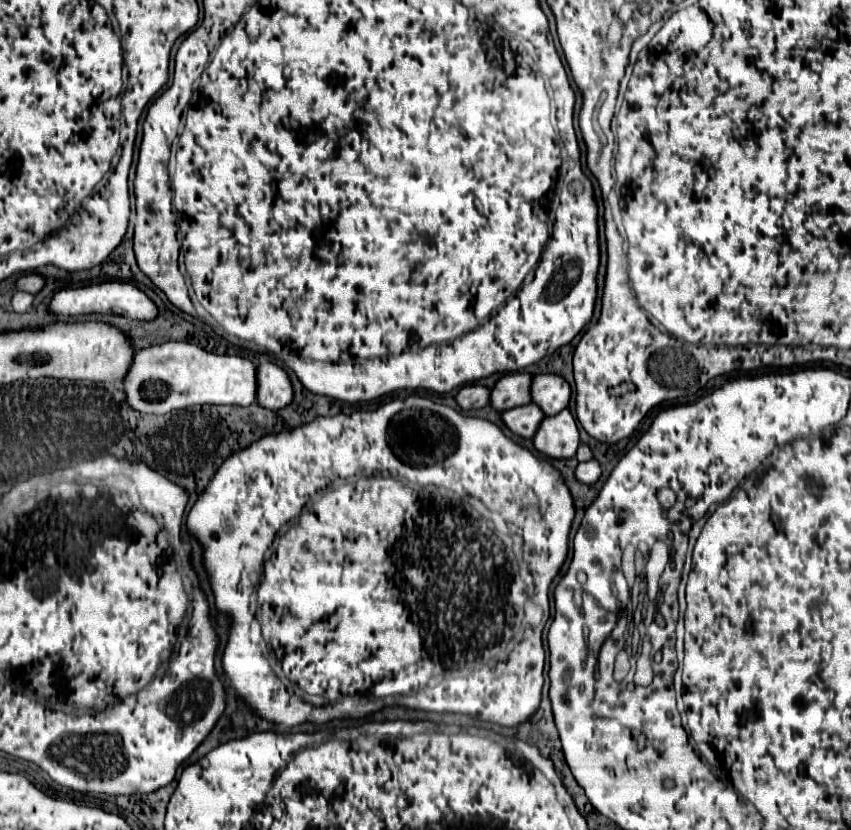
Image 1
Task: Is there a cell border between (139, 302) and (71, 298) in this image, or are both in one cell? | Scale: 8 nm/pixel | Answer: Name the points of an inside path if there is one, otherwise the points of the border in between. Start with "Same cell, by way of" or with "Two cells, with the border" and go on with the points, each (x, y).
Same cell, by way of (76, 294)

